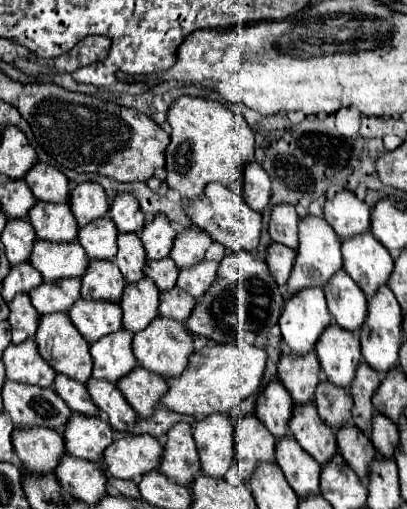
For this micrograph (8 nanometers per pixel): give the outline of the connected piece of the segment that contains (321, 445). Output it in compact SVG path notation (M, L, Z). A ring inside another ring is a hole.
M313 402L295 406L293 418L289 420L289 432L321 466L325 466L337 454L335 434L329 430L329 426L325 426L325 422L321 422Z

